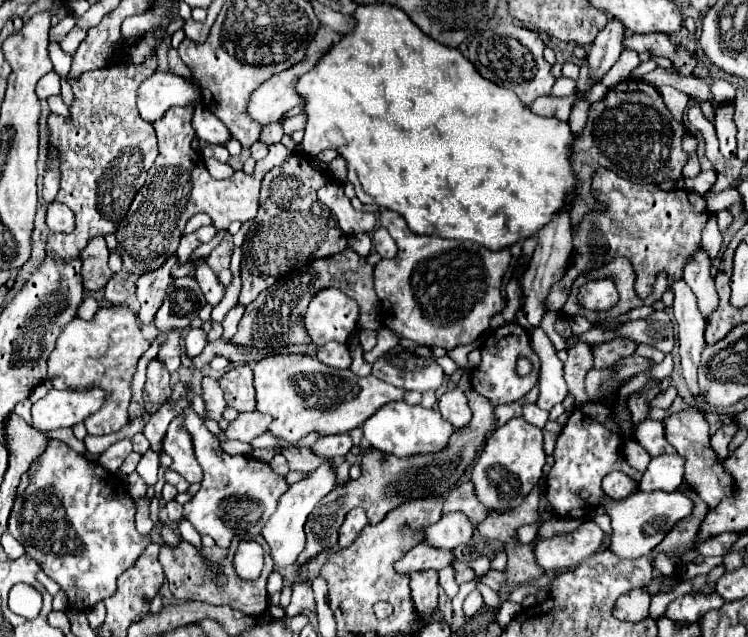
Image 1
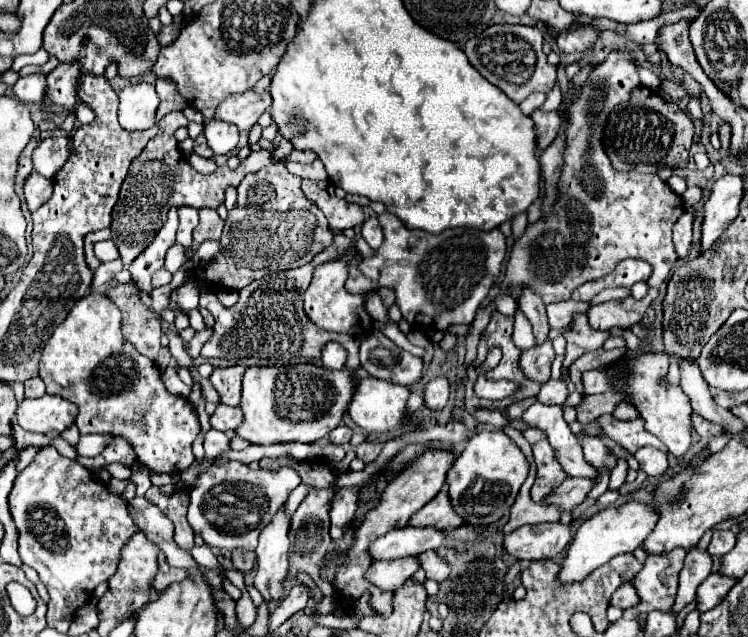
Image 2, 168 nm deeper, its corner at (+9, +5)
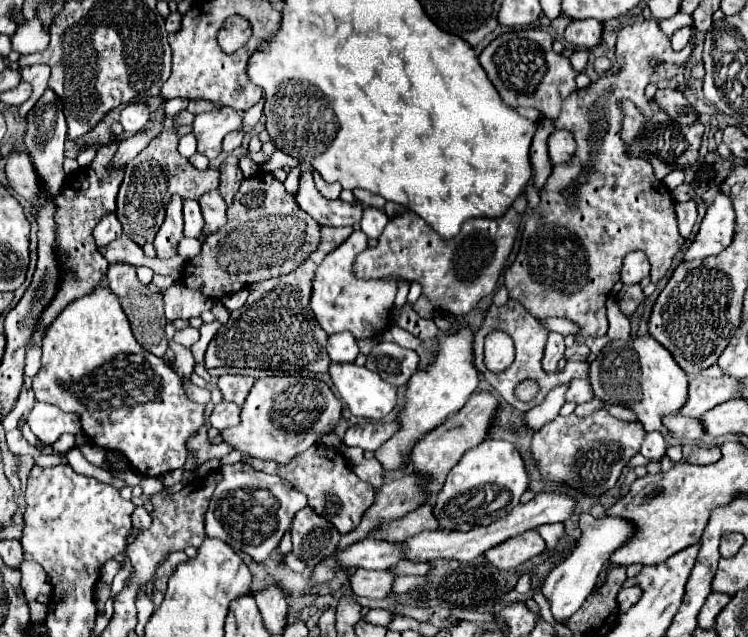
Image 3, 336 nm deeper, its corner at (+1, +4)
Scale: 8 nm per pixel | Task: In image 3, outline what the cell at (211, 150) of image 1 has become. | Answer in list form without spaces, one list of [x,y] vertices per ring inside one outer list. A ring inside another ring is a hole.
[[[228,106],[198,114],[194,120],[194,136],[198,138],[198,152],[206,158],[216,158],[222,152],[222,138],[241,128],[242,114],[236,110],[230,110]]]

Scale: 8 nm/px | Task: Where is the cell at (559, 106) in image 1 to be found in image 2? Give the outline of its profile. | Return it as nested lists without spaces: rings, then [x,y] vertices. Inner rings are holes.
[[[536,109],[530,117],[532,117],[534,125],[536,125],[536,145],[538,145],[538,149],[544,151],[558,137],[562,117],[558,115],[558,111],[542,113],[540,109]]]

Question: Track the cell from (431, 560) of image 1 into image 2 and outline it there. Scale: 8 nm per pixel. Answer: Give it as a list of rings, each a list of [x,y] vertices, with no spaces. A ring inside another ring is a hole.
[[[404,557],[394,561],[374,561],[366,571],[366,581],[382,591],[396,591],[408,577],[420,569],[416,557]]]

